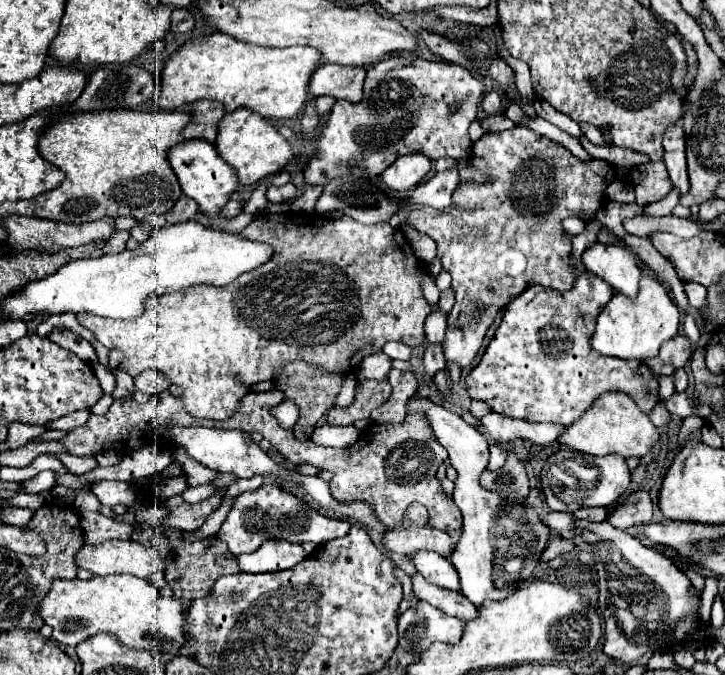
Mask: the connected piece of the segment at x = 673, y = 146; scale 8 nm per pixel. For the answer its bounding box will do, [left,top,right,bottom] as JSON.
[664,126,688,194]

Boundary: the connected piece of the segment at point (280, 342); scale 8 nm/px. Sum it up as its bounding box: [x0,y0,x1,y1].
[76,212,432,420]

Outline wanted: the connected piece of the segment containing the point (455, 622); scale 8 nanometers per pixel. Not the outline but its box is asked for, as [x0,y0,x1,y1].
[398,602,464,654]

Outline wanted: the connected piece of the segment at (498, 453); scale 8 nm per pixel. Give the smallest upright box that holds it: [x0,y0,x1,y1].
[488,444,506,470]

